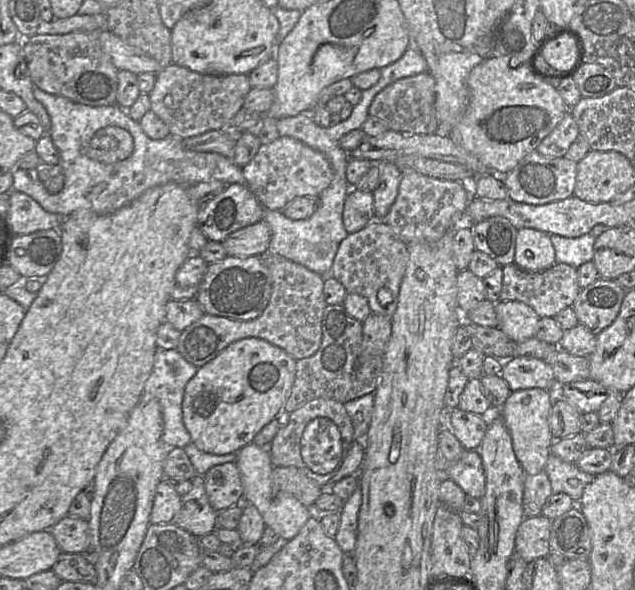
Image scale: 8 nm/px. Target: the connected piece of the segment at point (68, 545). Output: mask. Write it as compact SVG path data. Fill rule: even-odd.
M67 515L49 530L63 553L82 553L90 548L87 519Z

